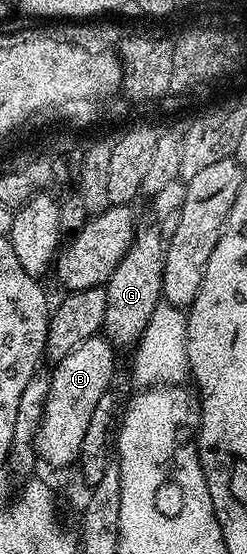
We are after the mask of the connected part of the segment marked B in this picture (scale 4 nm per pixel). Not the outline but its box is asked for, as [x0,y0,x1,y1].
[34,337,115,467]

